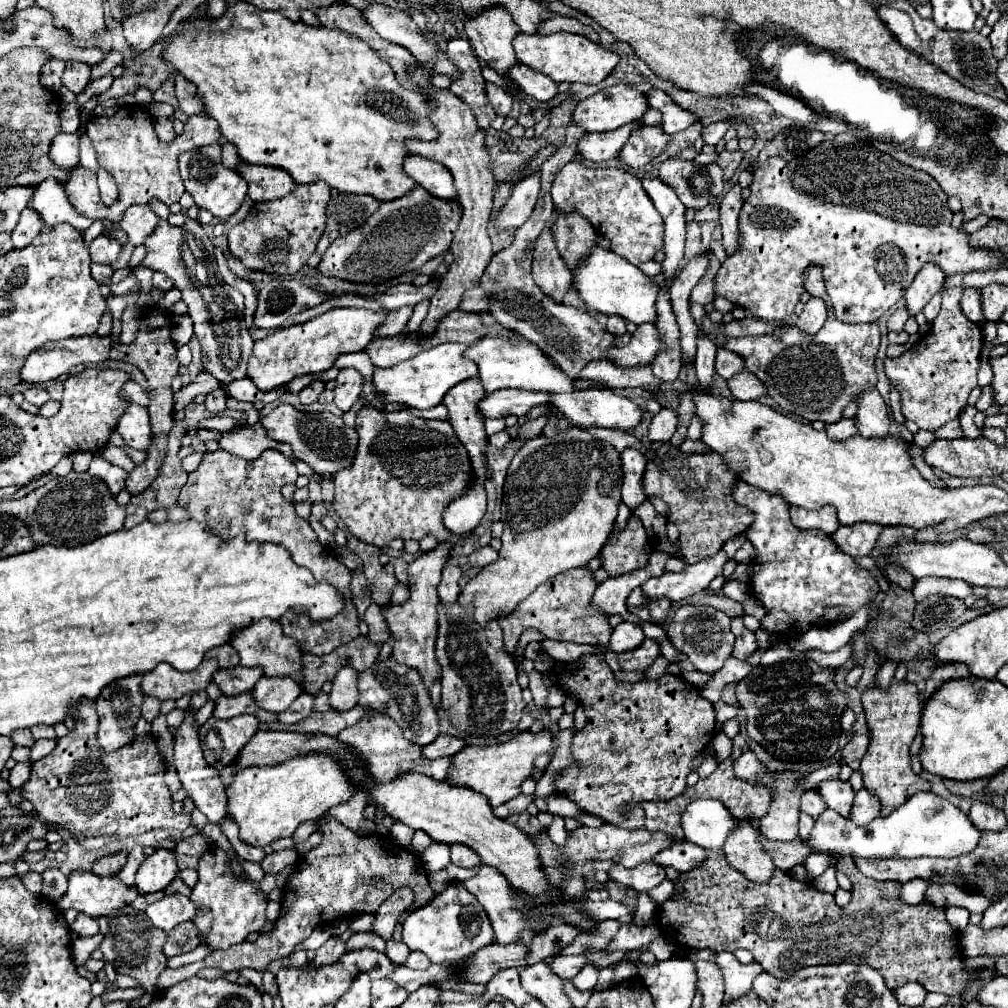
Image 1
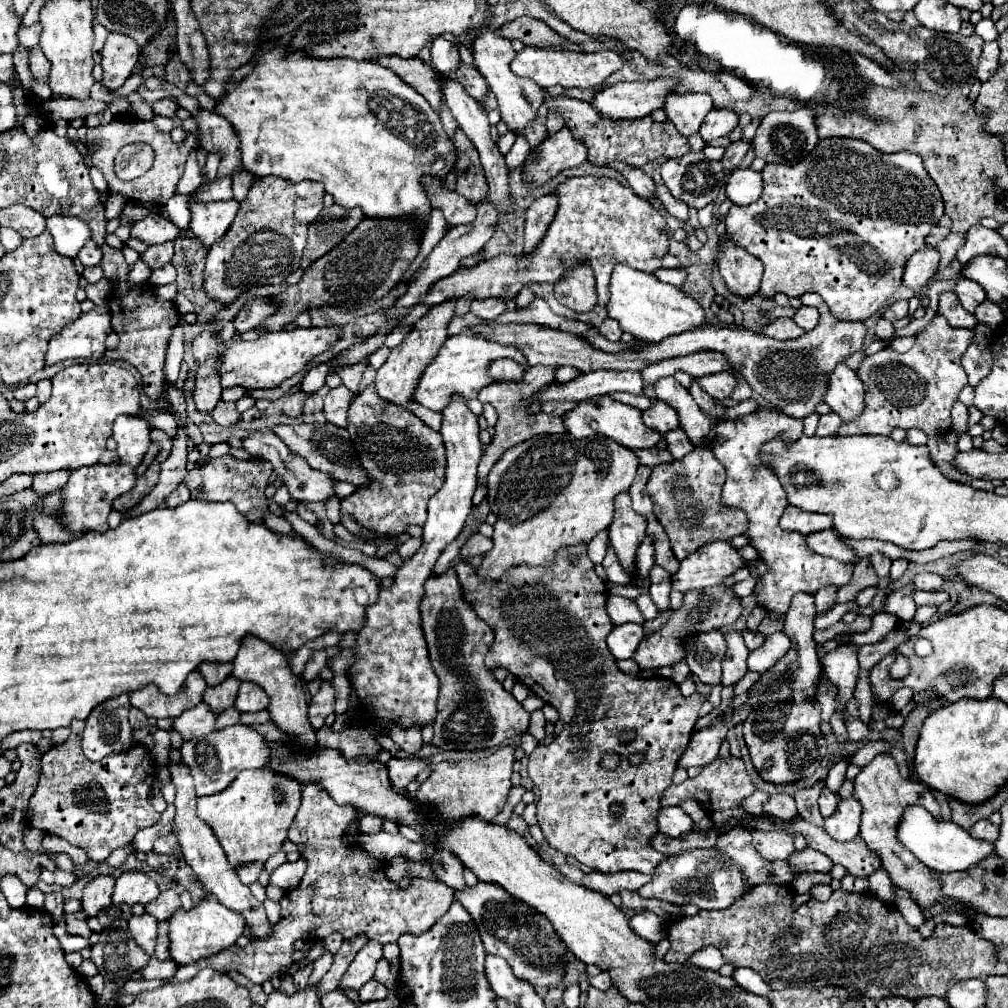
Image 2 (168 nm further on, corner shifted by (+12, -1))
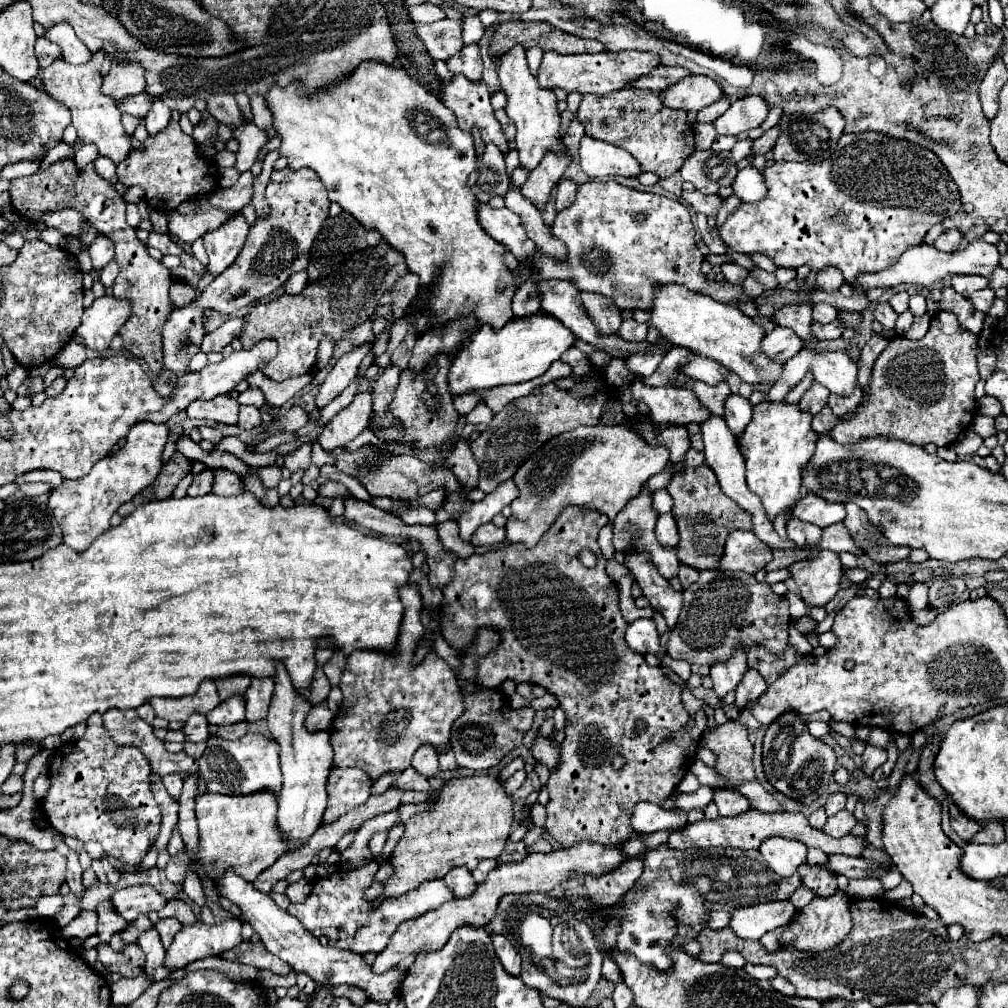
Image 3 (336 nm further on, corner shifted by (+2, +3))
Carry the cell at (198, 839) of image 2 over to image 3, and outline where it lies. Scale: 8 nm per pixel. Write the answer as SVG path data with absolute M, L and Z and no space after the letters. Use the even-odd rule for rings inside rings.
M227 870L227 874L221 880L217 880L215 886L219 888L221 896L229 898L233 904L237 904L243 910L243 918L247 918L253 930L261 936L261 942L265 944L265 948L271 954L279 956L283 962L287 962L295 972L309 974L317 984L357 986L365 990L365 994L369 994L371 1002L377 1002L377 1004L389 1004L399 994L399 986L405 978L403 970L393 968L393 970L387 970L385 974L373 974L371 966L367 966L359 954L337 950L331 946L321 946L319 940L313 934L309 934L305 926L301 926L301 922L297 922L297 918L281 910L269 894L261 894L259 890L253 888L251 882L245 882L233 870Z

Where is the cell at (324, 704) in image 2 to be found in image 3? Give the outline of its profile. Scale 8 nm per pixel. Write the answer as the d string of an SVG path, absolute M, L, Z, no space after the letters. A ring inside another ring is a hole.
M317 704L309 710L307 718L305 718L305 728L309 732L317 732L317 730L329 730L333 722L333 712L327 708L327 704Z

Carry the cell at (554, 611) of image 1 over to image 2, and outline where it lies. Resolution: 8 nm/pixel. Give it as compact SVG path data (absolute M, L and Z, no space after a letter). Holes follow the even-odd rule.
M571 546L557 552L555 564L551 568L519 566L509 570L501 582L477 578L475 568L463 562L457 564L455 570L467 602L471 602L477 616L495 630L495 642L485 658L487 668L507 668L543 702L555 706L563 722L563 732L559 734L559 738L549 746L539 744L529 756L529 776L541 792L537 802L537 820L547 842L555 850L573 856L581 864L599 872L609 874L621 870L637 870L653 874L655 866L659 866L659 862L667 858L665 854L655 852L649 844L649 838L657 832L655 814L659 814L661 810L659 798L663 790L671 786L677 760L683 754L683 748L687 748L693 726L699 718L699 708L705 698L701 694L685 698L679 692L679 686L669 678L647 680L627 676L615 666L615 656L607 650L605 644L605 638L613 628L605 612L607 586L595 574L593 566L595 564L587 558L585 546ZM623 732L635 732L635 738L631 742L621 742ZM605 752L615 752L621 756L617 770L607 772L599 768L599 760ZM635 752L643 754L643 760L639 764L629 762L629 756ZM613 802L619 802L623 806L621 818L613 818L609 814L609 806Z

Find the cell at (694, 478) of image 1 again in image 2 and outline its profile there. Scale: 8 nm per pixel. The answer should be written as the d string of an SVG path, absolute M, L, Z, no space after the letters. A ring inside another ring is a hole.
M695 448L683 460L659 464L647 482L647 494L653 500L655 516L665 528L677 560L687 558L707 542L729 540L747 530L743 510L721 504L721 488L725 482L723 464L717 462L711 448Z

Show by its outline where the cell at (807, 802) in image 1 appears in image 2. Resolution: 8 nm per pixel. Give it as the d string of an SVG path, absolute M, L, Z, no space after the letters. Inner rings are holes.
M773 794L769 798L769 802L763 806L763 812L787 820L787 818L793 818L797 814L797 808L795 808L793 796L789 796L789 794Z

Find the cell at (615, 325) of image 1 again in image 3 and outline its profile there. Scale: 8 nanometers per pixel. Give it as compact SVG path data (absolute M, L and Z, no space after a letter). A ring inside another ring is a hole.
M625 320L619 330L619 336L625 342L643 342L647 338L647 324L639 324L635 320Z

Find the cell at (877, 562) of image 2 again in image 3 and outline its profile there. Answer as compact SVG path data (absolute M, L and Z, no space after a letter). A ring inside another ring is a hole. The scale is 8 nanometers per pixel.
M845 504L847 508L847 516L843 520L845 528L849 530L851 538L855 540L855 544L877 564L889 564L889 562L897 562L909 556L911 548L909 546L893 546L879 530L879 526L873 526L865 514L865 510L861 510L855 504Z

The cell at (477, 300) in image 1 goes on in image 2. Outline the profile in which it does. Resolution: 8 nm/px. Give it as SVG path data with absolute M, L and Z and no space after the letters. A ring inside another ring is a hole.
M485 298L485 300L473 300L471 302L471 314L483 318L483 320L495 320L501 312L505 312L505 304L501 300Z

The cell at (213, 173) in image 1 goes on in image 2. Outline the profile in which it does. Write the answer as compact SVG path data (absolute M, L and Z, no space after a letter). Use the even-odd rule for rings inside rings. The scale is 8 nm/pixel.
M195 190L187 196L187 204L191 208L191 230L205 246L211 246L229 230L239 202L201 202L197 194L199 192Z

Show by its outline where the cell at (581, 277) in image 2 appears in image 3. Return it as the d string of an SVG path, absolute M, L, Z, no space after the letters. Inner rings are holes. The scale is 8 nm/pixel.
M581 292L583 298L583 306L589 312L591 320L597 326L597 332L603 336L611 336L619 332L621 326L621 312L617 310L617 306L613 306L613 302L609 302L609 298L601 296L601 294L593 294L593 292Z

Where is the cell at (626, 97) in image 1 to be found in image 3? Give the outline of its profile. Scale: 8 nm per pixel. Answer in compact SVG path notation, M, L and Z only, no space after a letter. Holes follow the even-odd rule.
M687 76L675 86L663 90L663 100L667 106L693 112L717 102L721 96L725 96L721 84L709 76Z

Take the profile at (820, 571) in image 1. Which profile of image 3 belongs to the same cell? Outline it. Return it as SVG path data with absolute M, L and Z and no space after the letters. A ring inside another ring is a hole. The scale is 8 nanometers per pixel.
M763 402L753 406L753 418L741 434L739 450L747 464L747 486L763 502L769 520L799 500L801 470L813 456L817 434L811 428L811 414L785 402Z

